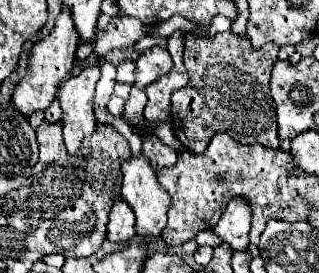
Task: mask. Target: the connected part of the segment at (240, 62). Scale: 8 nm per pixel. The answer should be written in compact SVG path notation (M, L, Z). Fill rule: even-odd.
M220 32L210 38L194 38L188 34L184 46L184 66L188 70L188 84L172 94L172 130L182 146L192 154L202 154L216 132L226 132L242 144L264 144L268 148L280 148L276 136L276 106L270 96L270 70L276 62L278 46L266 44L260 50L252 48L248 36L236 36L234 32Z

